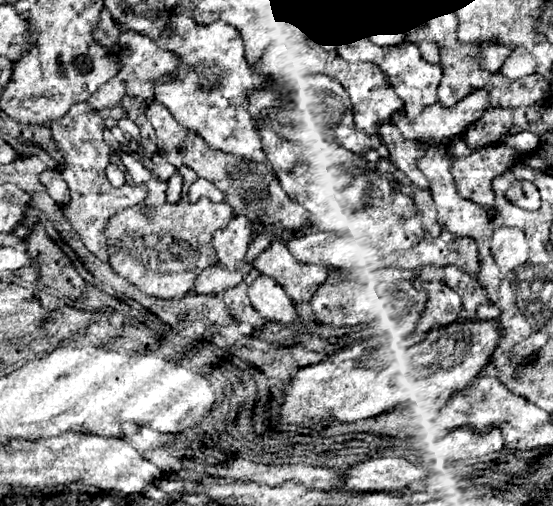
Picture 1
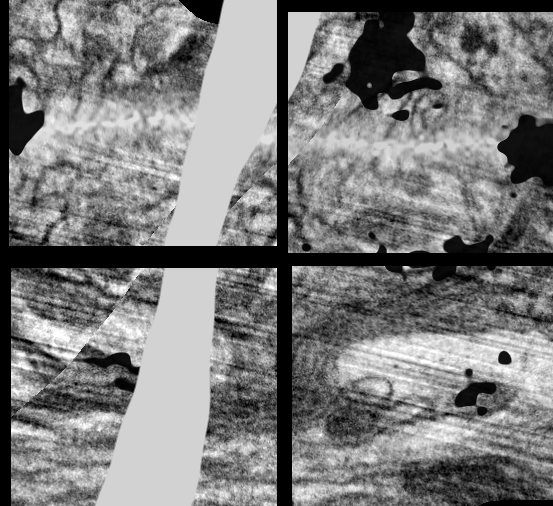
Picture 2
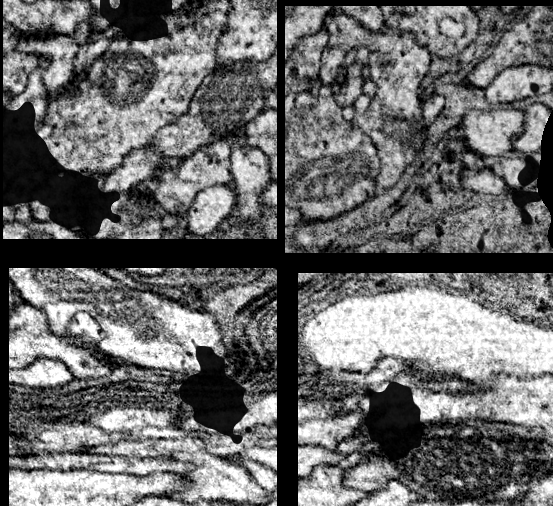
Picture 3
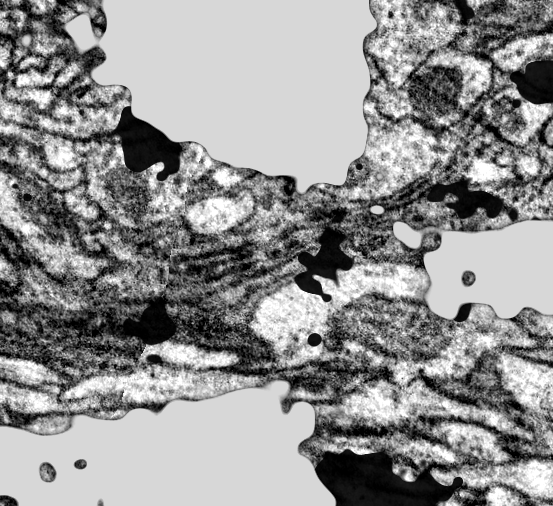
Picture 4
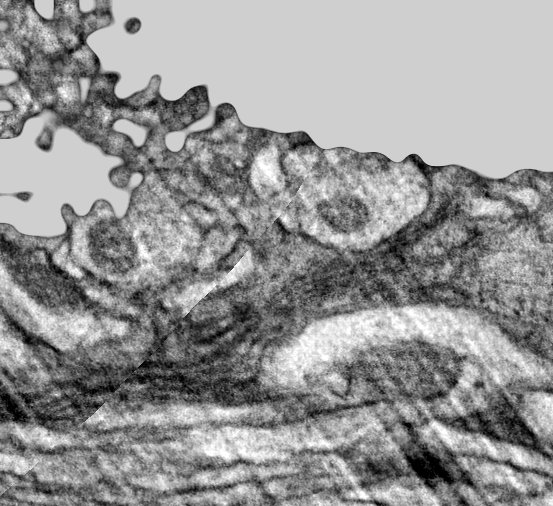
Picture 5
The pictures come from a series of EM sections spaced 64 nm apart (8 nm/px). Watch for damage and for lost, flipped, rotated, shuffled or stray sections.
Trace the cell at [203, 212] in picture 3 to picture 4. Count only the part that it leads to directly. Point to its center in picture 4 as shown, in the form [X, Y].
[214, 215]

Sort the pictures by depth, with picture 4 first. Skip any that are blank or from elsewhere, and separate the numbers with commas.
4, 5, 2, 1, 3

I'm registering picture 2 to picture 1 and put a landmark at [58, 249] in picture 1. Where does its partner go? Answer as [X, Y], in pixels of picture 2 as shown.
[527, 229]

